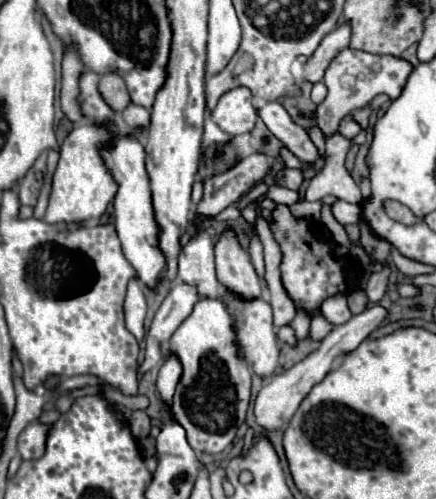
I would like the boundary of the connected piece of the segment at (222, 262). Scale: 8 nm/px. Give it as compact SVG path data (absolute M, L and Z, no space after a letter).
M224 232L216 242L216 276L224 290L240 300L256 300L262 296L248 252L238 244L238 240L232 240L228 232Z

